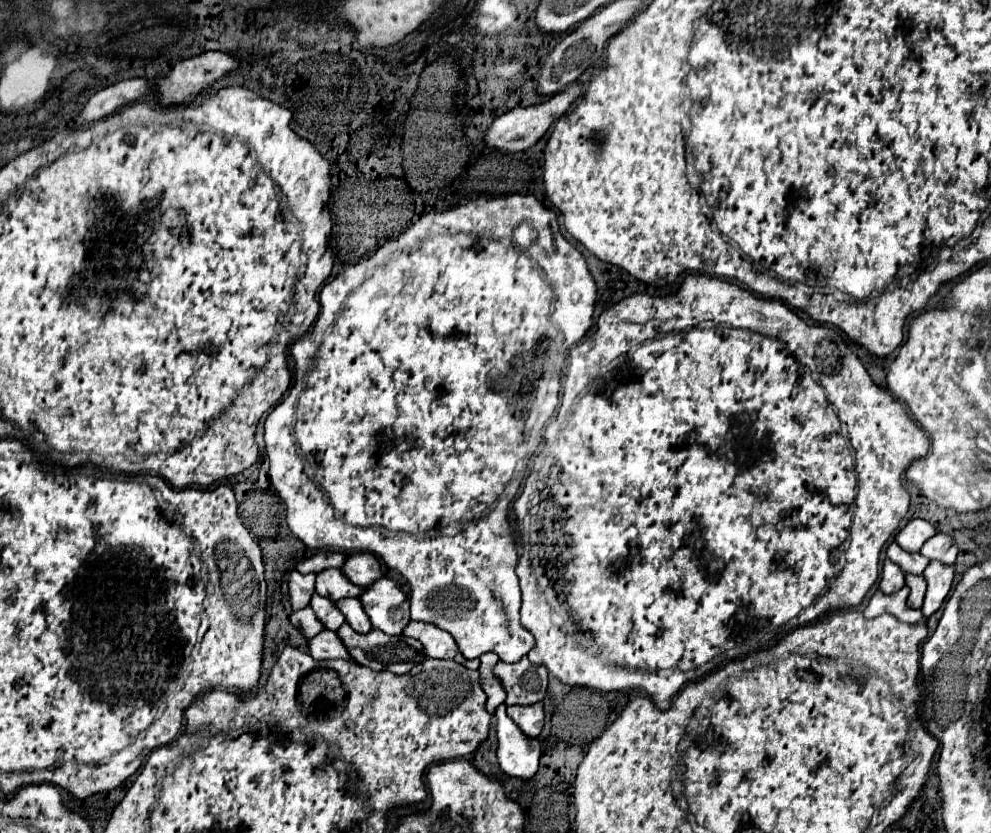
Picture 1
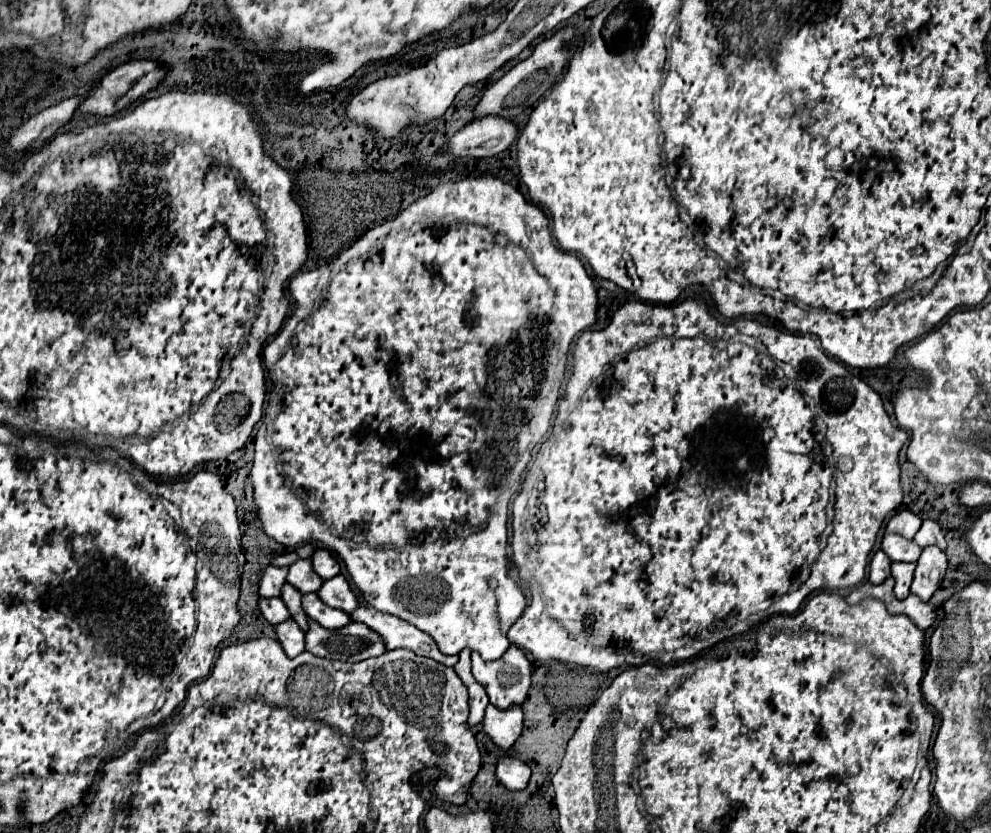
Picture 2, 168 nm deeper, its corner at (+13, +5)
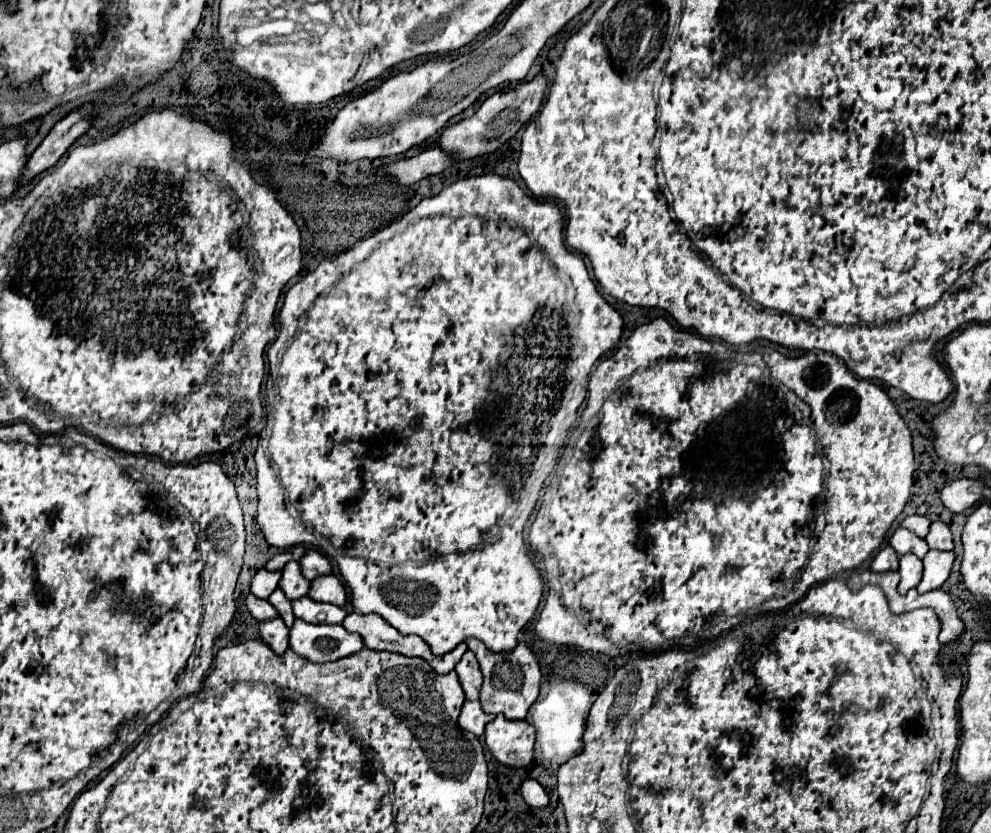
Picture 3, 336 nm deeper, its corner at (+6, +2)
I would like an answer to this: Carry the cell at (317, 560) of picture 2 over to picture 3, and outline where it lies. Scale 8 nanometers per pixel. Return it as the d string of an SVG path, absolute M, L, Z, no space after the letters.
M309 549L299 563L301 563L301 571L305 573L307 579L323 577L323 575L331 575L333 573L333 567L331 567L327 555L319 553L317 549Z

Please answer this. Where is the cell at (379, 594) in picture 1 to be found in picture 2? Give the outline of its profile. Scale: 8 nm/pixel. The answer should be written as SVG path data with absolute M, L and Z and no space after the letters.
M340 574L336 578L324 580L316 594L324 604L338 608L338 610L344 610L348 614L350 614L350 610L354 610L358 606L358 596L354 594L354 590L346 582L346 578Z

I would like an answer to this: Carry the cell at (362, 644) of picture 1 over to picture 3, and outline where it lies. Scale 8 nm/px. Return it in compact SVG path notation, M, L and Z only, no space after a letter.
M295 619L289 643L293 651L313 663L337 661L365 649L359 633L349 633L343 625L313 625L301 619Z

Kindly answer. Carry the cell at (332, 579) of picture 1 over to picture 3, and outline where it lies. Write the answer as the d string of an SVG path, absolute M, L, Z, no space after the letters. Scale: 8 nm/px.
M289 561L289 563L283 567L279 587L285 591L285 595L287 595L289 599L305 597L305 595L309 593L309 585L311 585L311 581L303 577L301 565L299 565L297 561Z

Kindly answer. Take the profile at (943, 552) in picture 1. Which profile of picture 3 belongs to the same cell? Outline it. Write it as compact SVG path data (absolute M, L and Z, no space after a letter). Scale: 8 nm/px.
M941 521L931 523L925 541L929 543L931 549L939 549L939 551L951 551L951 549L953 549L951 531L949 531L949 527L947 527L945 523L941 523Z

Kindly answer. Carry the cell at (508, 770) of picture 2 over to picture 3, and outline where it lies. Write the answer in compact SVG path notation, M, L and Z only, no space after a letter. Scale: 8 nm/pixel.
M525 779L521 783L521 795L527 801L527 805L531 805L531 807L545 807L549 803L545 789L535 779Z

